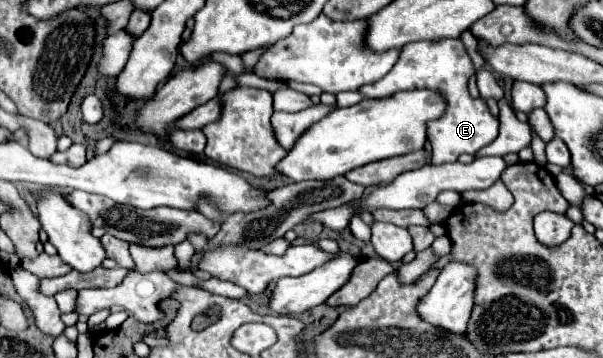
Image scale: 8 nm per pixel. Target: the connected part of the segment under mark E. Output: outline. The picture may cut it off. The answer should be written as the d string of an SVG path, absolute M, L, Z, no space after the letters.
M460 38L444 40L424 40L404 46L398 64L378 82L360 88L366 98L384 98L398 90L430 88L446 96L448 108L440 120L428 124L428 140L432 146L432 164L454 162L460 154L476 154L480 148L488 146L498 136L498 118L490 114L482 98L474 100L468 94L468 78L474 74L474 64Z

